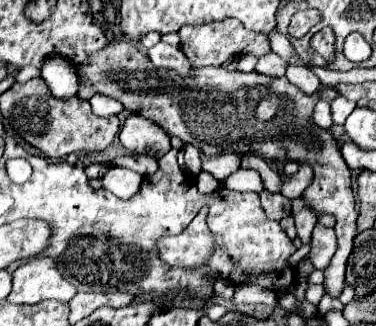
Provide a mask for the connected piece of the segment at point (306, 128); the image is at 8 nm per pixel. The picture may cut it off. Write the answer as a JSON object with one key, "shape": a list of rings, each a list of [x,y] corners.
{"shape":[[[112,42],[108,50],[102,50],[100,54],[92,54],[92,62],[88,70],[88,86],[80,86],[80,98],[88,100],[92,94],[104,94],[108,98],[114,98],[124,104],[128,112],[142,114],[144,118],[152,120],[160,128],[164,128],[170,136],[178,136],[186,144],[194,144],[202,154],[206,156],[218,156],[218,154],[232,154],[232,152],[252,152],[256,156],[264,156],[268,160],[280,160],[280,162],[296,162],[296,164],[308,164],[314,170],[314,178],[310,186],[304,192],[304,200],[312,210],[318,214],[328,212],[334,214],[336,220],[336,236],[338,236],[338,250],[330,262],[330,266],[324,270],[324,290],[338,298],[344,286],[344,270],[346,260],[352,252],[352,240],[358,234],[356,232],[356,208],[354,208],[354,196],[350,188],[350,168],[346,166],[342,152],[338,148],[338,140],[332,134],[332,130],[324,130],[314,124],[312,110],[316,102],[320,100],[320,92],[304,94],[298,86],[290,84],[286,76],[272,78],[258,72],[240,72],[240,70],[226,70],[226,68],[200,68],[192,70],[192,80],[182,80],[172,70],[154,68],[150,58],[146,56],[140,46],[134,42]]]}

